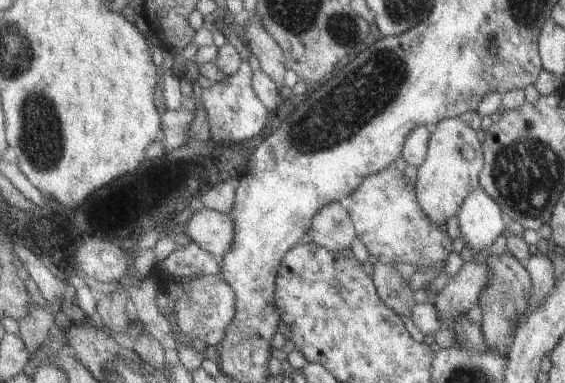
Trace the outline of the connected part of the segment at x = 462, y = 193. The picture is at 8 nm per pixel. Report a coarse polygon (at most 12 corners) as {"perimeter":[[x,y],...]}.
{"perimeter":[[465,117],[433,128],[420,203],[446,225],[479,189],[482,147]]}

